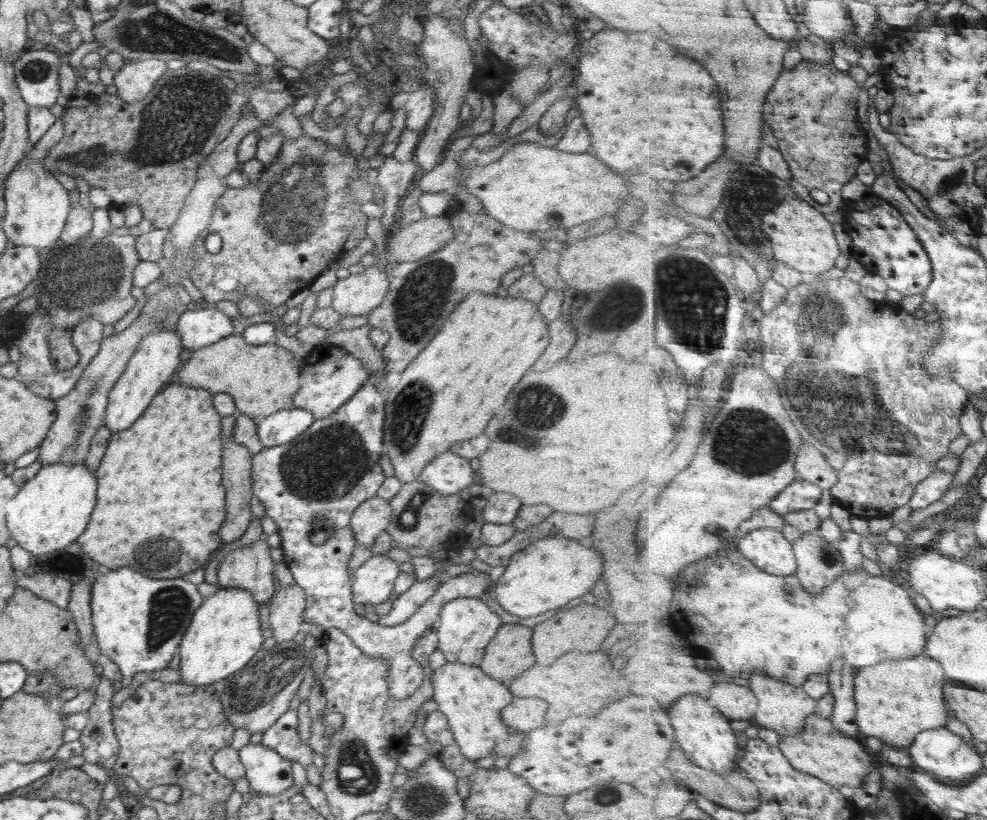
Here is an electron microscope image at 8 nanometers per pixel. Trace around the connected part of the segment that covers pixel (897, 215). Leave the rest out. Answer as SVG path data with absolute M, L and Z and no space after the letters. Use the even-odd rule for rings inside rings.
M876 200L872 210L854 210L845 214L844 226L853 238L851 256L854 254L860 262L866 264L867 273L884 278L890 289L897 290L906 298L926 293L933 284L933 260L916 229L897 205Z

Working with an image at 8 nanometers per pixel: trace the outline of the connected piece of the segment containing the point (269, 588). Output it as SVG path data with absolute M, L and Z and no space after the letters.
M264 537L250 546L225 552L218 566L219 588L243 588L260 605L279 589L273 571L276 563Z

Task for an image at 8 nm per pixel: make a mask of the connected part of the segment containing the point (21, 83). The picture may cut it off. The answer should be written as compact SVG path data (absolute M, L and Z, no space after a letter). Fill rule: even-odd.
M26 49L14 62L14 77L21 97L30 107L52 108L58 96L62 96L59 89L60 64L65 61L63 55L48 50Z

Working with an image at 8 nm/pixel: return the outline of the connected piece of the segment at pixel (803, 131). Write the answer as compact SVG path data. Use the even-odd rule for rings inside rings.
M804 59L794 70L784 71L781 79L770 91L769 99L765 106L765 120L771 126L779 140L779 149L789 162L793 172L791 187L805 201L813 204L823 213L832 214L841 210L844 202L844 187L854 178L864 160L868 160L868 134L861 127L858 120L858 100L862 84L858 83L849 71L838 70L834 63L822 64L812 59ZM814 190L824 190L831 200L829 203L820 204L812 198Z

